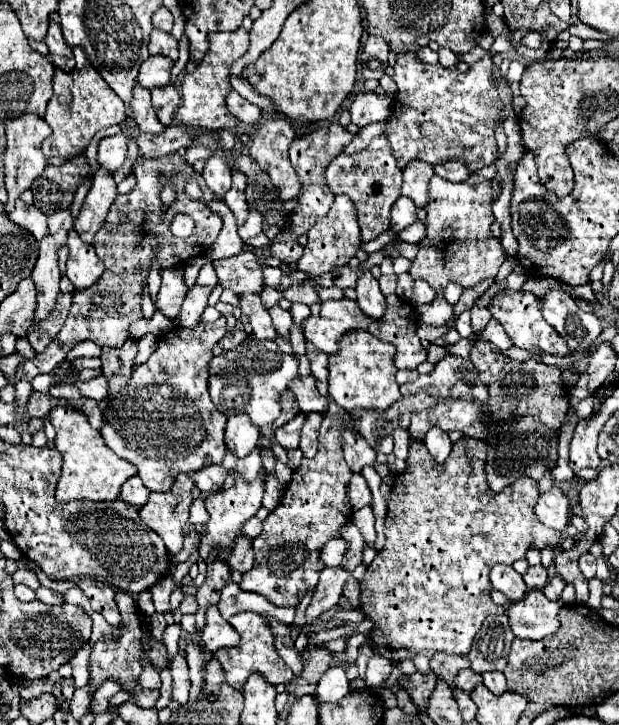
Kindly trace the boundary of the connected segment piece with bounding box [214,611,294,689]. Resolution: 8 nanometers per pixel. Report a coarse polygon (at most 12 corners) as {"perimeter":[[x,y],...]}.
{"perimeter":[[236,613],[236,647],[218,649],[226,681],[242,689],[250,673],[290,683],[262,613]]}

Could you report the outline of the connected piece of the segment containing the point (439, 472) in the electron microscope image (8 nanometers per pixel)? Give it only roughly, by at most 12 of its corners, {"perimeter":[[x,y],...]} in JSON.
{"perimeter":[[422,441],[360,609],[392,663],[466,655],[490,569],[562,533],[538,481],[492,493],[484,441]]}

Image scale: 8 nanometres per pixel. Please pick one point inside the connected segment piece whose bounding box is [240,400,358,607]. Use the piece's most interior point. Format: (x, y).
(314, 505)

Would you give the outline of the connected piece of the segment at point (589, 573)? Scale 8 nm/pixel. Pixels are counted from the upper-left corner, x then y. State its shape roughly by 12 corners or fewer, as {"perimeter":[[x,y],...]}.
{"perimeter":[[590,553],[580,557],[580,571],[586,579],[596,575],[596,559]]}

